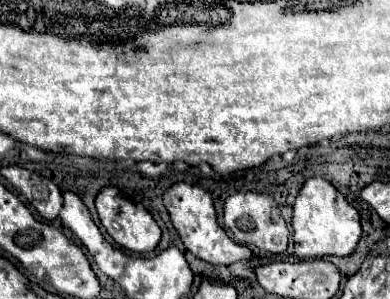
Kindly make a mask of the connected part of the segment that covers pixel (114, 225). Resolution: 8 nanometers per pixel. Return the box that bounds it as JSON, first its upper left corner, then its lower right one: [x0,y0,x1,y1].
[95,186,161,252]

